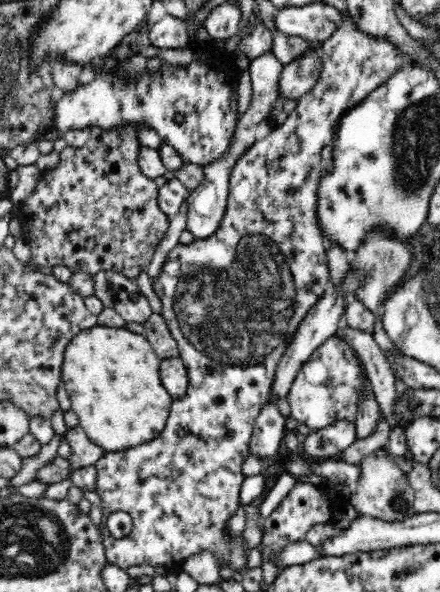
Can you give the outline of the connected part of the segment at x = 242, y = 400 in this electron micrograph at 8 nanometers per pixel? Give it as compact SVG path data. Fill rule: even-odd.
M345 16L343 23L325 43L319 46L321 51L320 57L323 58L323 65L321 67L321 75L319 81L314 85L311 91L307 92L304 96L298 99L296 108L288 115L285 122L271 131L269 135L256 144L241 156L237 161L237 165L231 169L231 177L229 181L229 193L227 200L227 208L224 219L221 221L219 230L211 237L206 239L194 239L189 245L179 244L174 249L171 249L161 273L152 279L153 291L157 294L161 301L161 312L168 330L171 332L173 340L175 340L180 359L184 363L188 388L183 397L174 399L171 402L169 415L165 422L163 431L151 439L150 442L139 444L137 447L127 448L123 451L106 452L97 463L97 487L95 491L103 499L102 509L102 539L104 540L104 550L107 561L110 564L127 569L131 565L143 565L149 563L153 567L156 565L163 565L169 569L181 565L185 558L189 558L191 554L197 553L199 550L207 549L213 551L213 555L219 558L219 564L226 561L232 565L233 569L241 569L246 567L247 549L242 543L242 535L238 540L232 542L230 546L225 544L225 537L223 536L223 528L226 521L239 509L241 483L245 477L241 474L241 464L247 457L249 457L249 442L252 431L254 430L255 420L259 415L261 409L269 403L270 387L273 383L275 368L278 366L279 358L282 358L283 353L287 351L287 345L291 343L295 331L298 330L299 324L305 319L308 311L315 307L315 303L321 301L321 297L325 295L325 291L331 288L329 267L327 266L327 243L324 238L324 232L318 217L319 209L319 183L323 176L323 164L321 162L321 151L330 145L335 137L339 119L349 111L356 104L361 103L366 96L378 88L382 83L387 81L397 70L404 67L405 64L412 65L412 61L407 61L403 53L400 53L398 47L393 43L380 41L376 37L368 37L360 31L355 29L354 23L350 21L349 16ZM115 511L123 511L131 516L132 527L129 533L121 538L115 538L109 528L107 528L107 519L111 513Z

